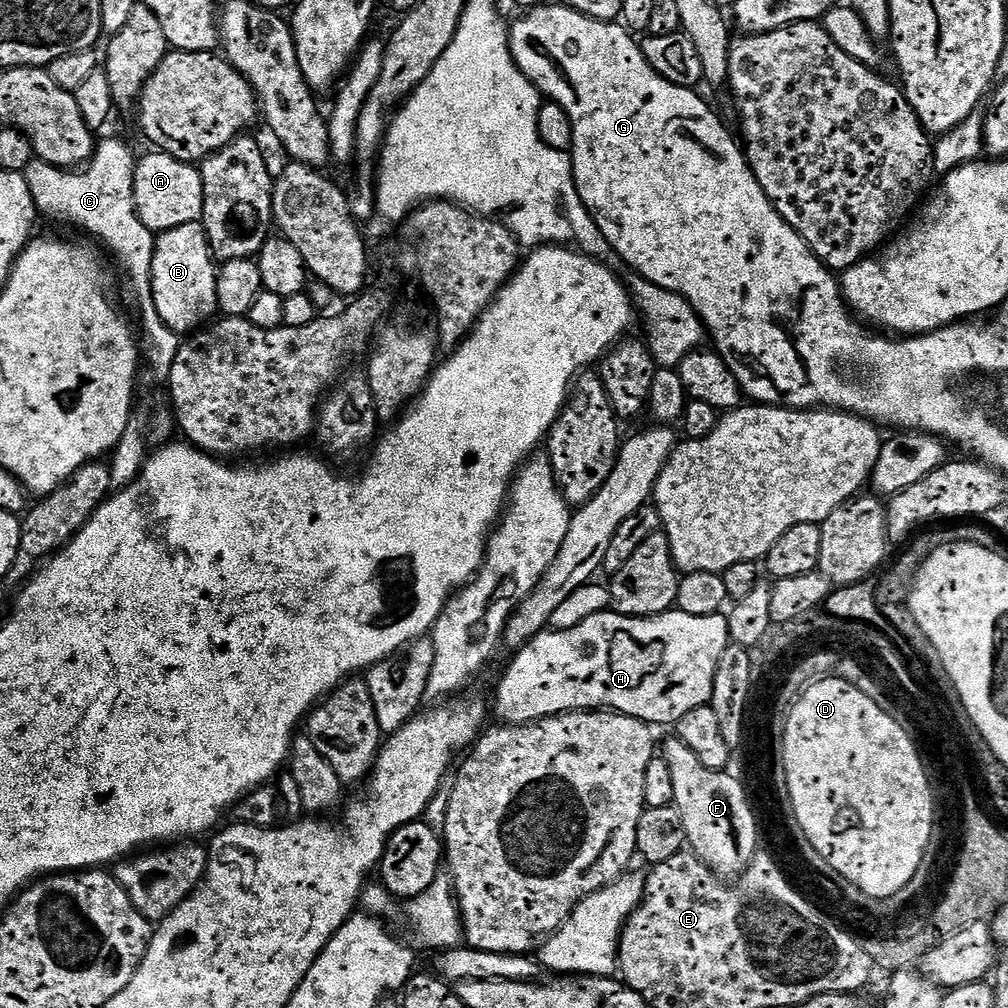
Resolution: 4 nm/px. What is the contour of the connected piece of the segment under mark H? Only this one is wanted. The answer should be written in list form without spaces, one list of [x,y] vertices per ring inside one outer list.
[[[605,610],[578,622],[566,630],[545,630],[533,636],[527,644],[515,649],[508,669],[496,684],[492,708],[501,725],[534,724],[548,716],[564,712],[607,710],[621,712],[643,720],[649,726],[675,725],[690,710],[703,708],[712,699],[712,684],[720,657],[729,647],[728,617],[695,616],[679,610],[669,610],[661,616],[622,616],[615,610]]]

